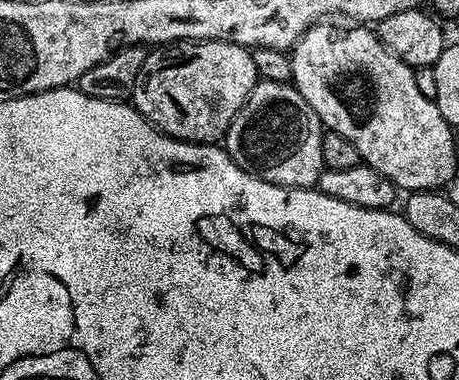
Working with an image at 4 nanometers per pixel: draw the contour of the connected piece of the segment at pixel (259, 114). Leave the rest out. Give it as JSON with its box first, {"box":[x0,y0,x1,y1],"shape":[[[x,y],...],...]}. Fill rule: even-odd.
{"box":[225,78,325,188],"shape":[[[265,78],[256,83],[247,101],[233,117],[225,136],[225,150],[231,160],[273,185],[314,188],[325,169],[321,157],[325,128],[313,105],[290,82]]]}

